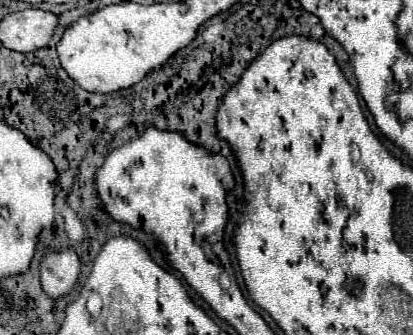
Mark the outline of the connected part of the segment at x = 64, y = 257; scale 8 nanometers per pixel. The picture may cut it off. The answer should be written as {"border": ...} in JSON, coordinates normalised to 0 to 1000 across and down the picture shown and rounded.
{"border":[[[177,740],[109,758],[99,770],[99,854],[123,890],[143,890],[167,872],[196,812],[191,764]]]}

